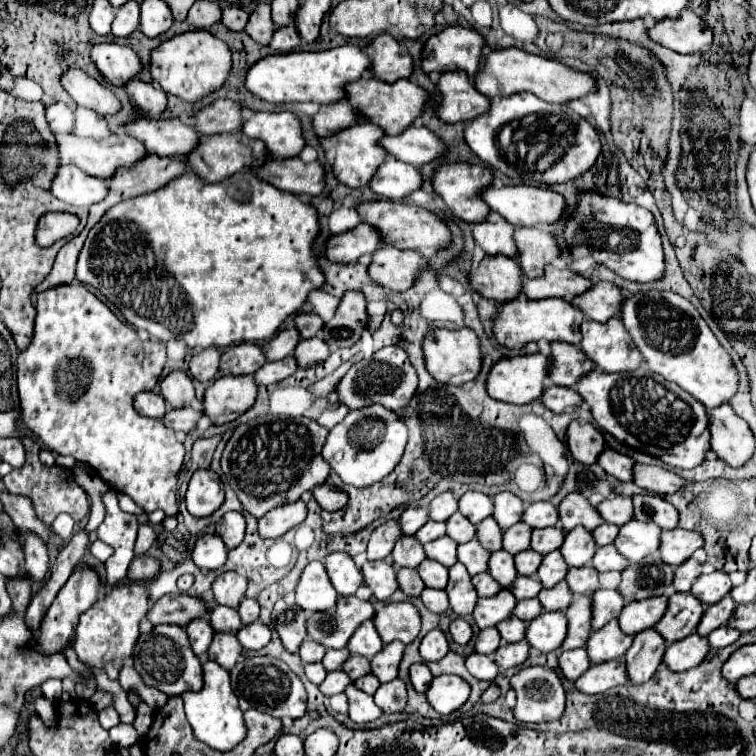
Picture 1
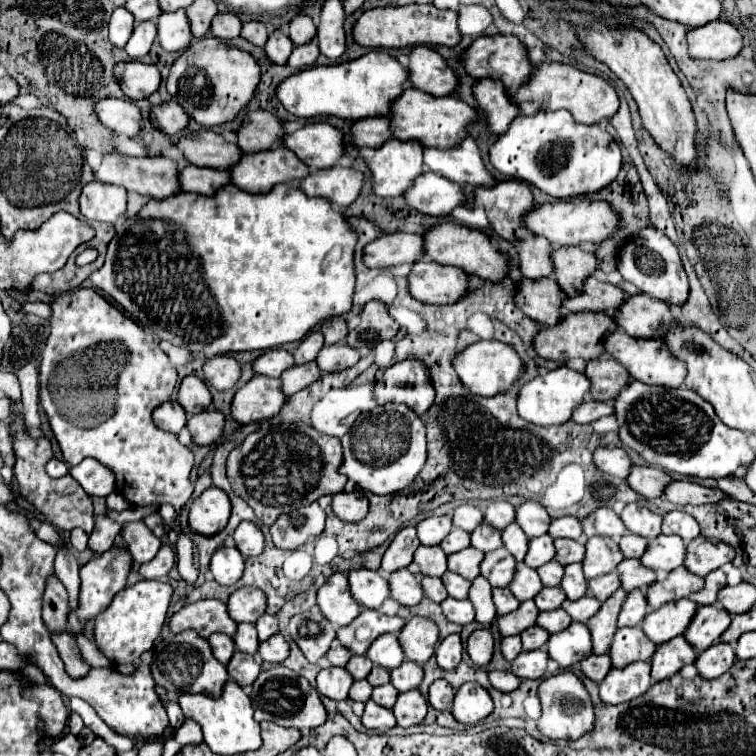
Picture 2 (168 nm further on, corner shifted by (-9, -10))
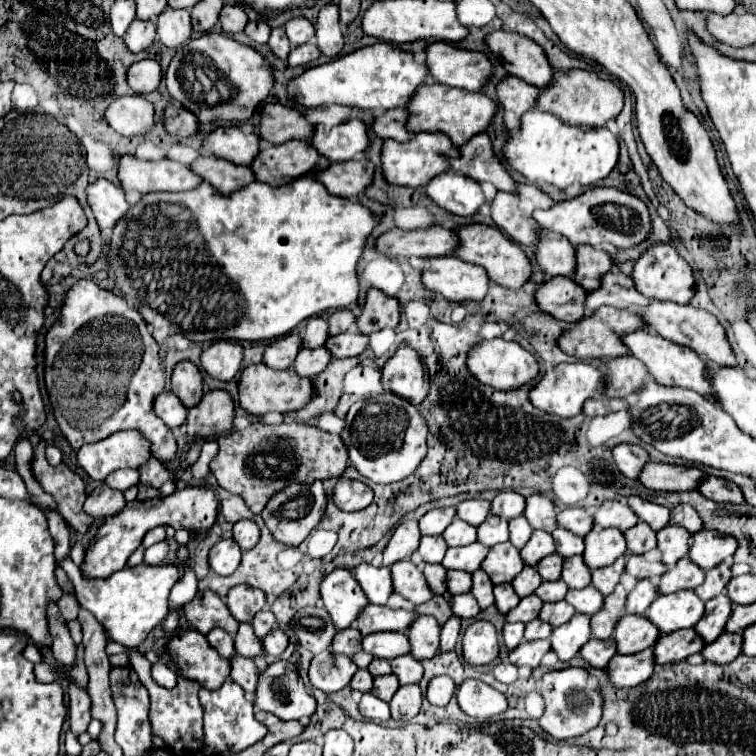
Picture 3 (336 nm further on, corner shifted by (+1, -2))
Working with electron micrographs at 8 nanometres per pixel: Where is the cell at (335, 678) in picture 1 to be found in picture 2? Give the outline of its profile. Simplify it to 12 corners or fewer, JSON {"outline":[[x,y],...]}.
{"outline":[[366,679],[356,681],[350,699],[366,703],[372,695],[372,685]]}

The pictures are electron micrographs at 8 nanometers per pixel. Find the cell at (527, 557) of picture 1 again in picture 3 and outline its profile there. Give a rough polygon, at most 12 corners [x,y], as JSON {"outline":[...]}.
{"outline":[[552,553],[536,565],[544,581],[560,579],[562,559]]}

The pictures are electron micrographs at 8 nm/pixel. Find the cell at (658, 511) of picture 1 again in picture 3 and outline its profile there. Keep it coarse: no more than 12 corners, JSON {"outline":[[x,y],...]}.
{"outline":[[686,503],[674,505],[670,525],[690,533],[702,529],[696,509]]}

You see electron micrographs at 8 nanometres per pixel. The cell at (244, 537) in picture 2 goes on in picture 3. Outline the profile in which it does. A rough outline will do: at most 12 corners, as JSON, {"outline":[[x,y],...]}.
{"outline":[[252,519],[234,523],[234,541],[242,551],[258,543]]}

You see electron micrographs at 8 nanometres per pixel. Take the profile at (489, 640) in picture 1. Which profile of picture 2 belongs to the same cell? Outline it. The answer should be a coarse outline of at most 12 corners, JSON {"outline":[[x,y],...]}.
{"outline":[[518,635],[504,637],[500,647],[506,661],[522,651]]}

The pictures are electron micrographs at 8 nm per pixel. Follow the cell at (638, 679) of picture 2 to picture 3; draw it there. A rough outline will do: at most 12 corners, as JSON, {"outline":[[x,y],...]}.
{"outline":[[652,649],[614,655],[606,667],[614,687],[636,687],[654,671]]}

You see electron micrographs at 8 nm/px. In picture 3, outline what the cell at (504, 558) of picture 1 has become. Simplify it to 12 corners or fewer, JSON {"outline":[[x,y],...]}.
{"outline":[[524,565],[512,581],[514,591],[524,597],[542,583],[536,567]]}

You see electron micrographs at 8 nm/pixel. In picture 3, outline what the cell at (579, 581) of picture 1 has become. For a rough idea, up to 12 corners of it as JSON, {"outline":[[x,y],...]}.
{"outline":[[624,557],[592,571],[592,585],[602,595],[614,591]]}

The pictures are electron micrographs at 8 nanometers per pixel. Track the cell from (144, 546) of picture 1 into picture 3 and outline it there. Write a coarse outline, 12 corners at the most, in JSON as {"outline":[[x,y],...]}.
{"outline":[[160,541],[144,551],[146,565],[160,565],[168,543]]}

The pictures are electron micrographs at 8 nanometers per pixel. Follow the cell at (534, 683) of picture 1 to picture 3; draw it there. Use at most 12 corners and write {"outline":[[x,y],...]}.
{"outline":[[582,667],[548,671],[540,727],[554,739],[598,725],[602,697]]}

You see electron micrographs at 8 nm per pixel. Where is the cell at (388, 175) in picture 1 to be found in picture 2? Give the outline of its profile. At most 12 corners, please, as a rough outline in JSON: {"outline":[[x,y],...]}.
{"outline":[[432,171],[404,197],[424,215],[450,215],[464,187]]}

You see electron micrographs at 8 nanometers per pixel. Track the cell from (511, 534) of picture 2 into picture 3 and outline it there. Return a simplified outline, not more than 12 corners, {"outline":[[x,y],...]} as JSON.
{"outline":[[522,515],[510,519],[510,543],[522,549],[532,527]]}

